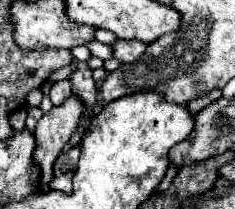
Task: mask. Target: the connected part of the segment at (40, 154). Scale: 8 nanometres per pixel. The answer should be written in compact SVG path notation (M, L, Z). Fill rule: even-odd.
M72 95L62 103L62 107L54 107L36 123L34 163L40 169L40 187L52 183L52 165L64 149L64 145L70 141L72 133L76 131L82 111L82 101Z

